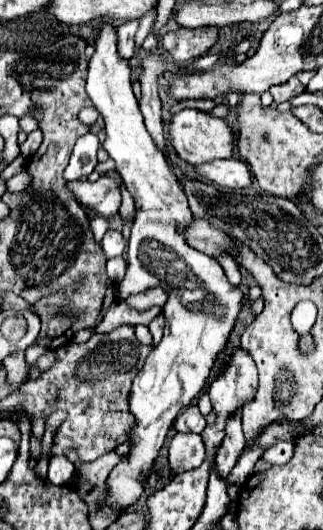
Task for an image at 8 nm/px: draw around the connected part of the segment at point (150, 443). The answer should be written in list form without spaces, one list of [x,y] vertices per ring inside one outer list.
[[[105,25],[99,33],[99,39],[95,43],[95,55],[89,61],[89,75],[87,75],[87,93],[93,101],[93,105],[97,107],[97,111],[103,115],[105,119],[105,141],[103,141],[103,149],[109,153],[109,157],[117,163],[117,171],[121,175],[121,179],[125,181],[127,189],[131,191],[133,199],[135,199],[135,221],[131,227],[131,237],[129,237],[129,245],[127,245],[127,275],[121,283],[117,283],[117,297],[119,299],[127,299],[133,293],[139,293],[147,287],[157,287],[161,285],[163,289],[167,289],[169,293],[169,301],[163,307],[163,315],[165,315],[165,333],[161,343],[147,355],[143,369],[137,373],[137,377],[133,379],[131,385],[131,393],[129,393],[129,411],[135,417],[133,429],[129,429],[129,453],[127,459],[121,461],[111,473],[109,479],[105,483],[105,505],[109,505],[109,509],[113,511],[125,511],[127,507],[135,505],[139,501],[139,497],[143,495],[143,487],[147,483],[147,477],[151,475],[151,469],[155,465],[155,459],[165,443],[167,431],[173,425],[175,417],[193,403],[193,399],[203,393],[205,383],[215,367],[215,363],[219,361],[219,355],[223,353],[227,339],[235,327],[235,319],[243,309],[243,291],[239,287],[233,287],[221,265],[213,259],[213,257],[205,257],[205,253],[193,249],[187,245],[185,237],[181,235],[181,227],[185,223],[189,223],[193,219],[191,209],[187,205],[187,197],[185,191],[179,183],[179,179],[173,175],[173,169],[169,167],[163,151],[155,145],[153,137],[147,133],[141,111],[139,111],[139,103],[131,91],[131,69],[127,61],[121,61],[117,57],[117,33],[111,25]]]

